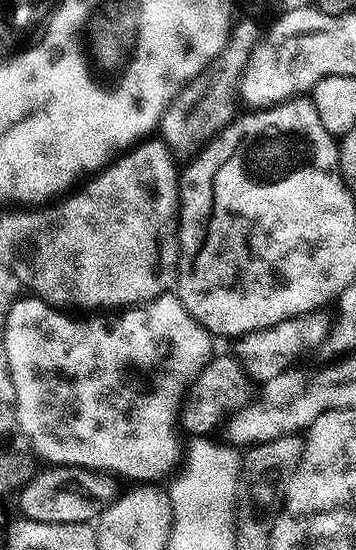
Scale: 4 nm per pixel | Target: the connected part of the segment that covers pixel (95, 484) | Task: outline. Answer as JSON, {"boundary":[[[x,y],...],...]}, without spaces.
{"boundary":[[[50,465],[35,474],[17,494],[16,500],[26,516],[23,518],[30,521],[90,523],[97,518],[107,503],[114,500],[119,492],[117,483],[119,484],[117,480],[107,479],[101,472],[83,469],[81,465]]]}

